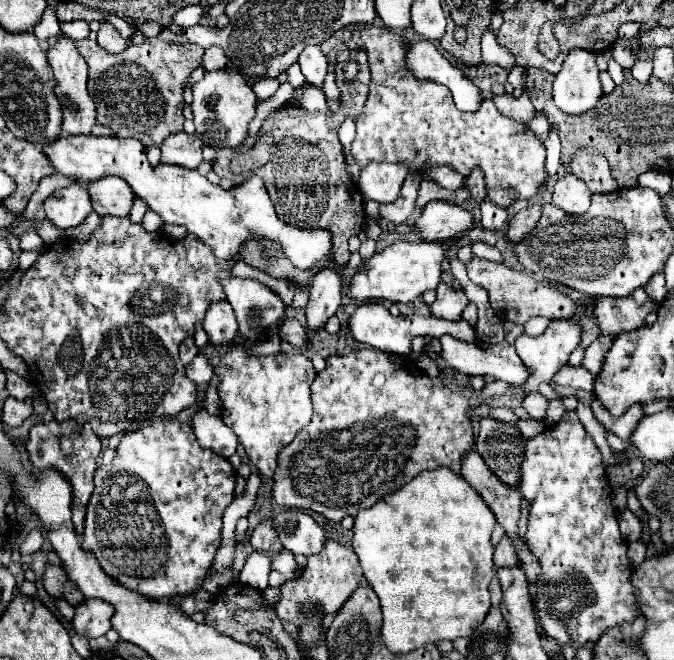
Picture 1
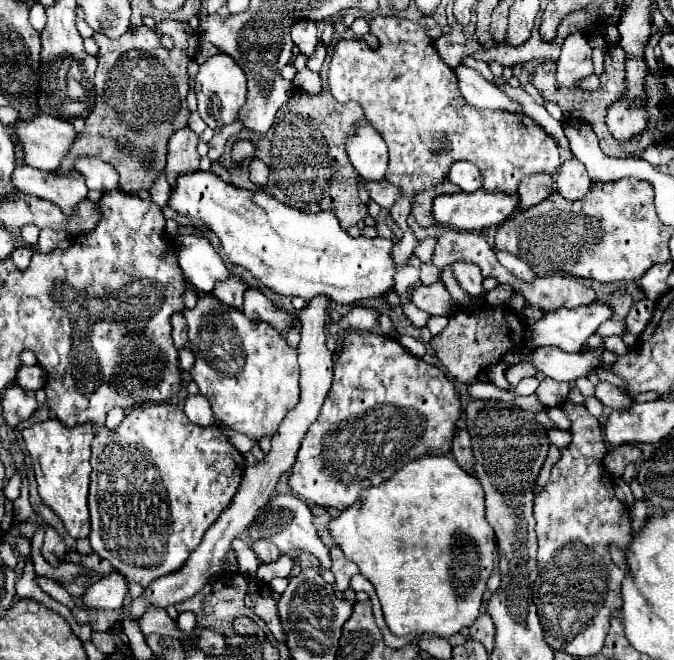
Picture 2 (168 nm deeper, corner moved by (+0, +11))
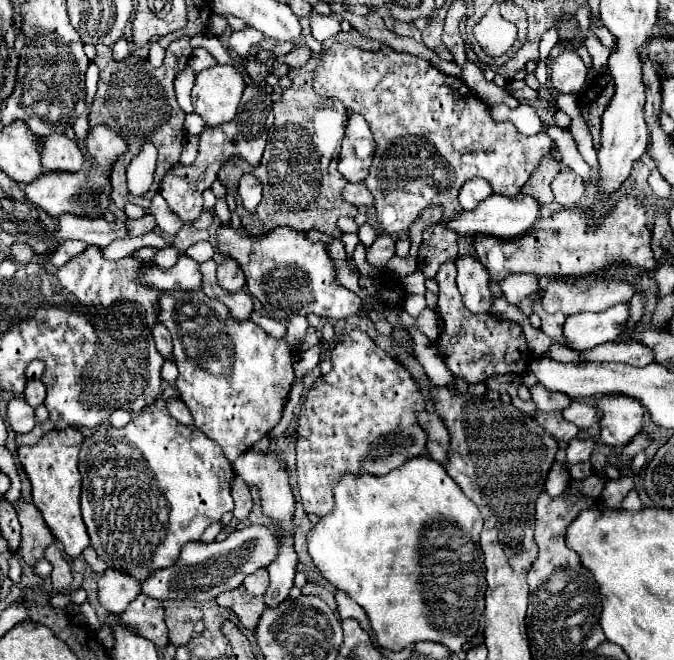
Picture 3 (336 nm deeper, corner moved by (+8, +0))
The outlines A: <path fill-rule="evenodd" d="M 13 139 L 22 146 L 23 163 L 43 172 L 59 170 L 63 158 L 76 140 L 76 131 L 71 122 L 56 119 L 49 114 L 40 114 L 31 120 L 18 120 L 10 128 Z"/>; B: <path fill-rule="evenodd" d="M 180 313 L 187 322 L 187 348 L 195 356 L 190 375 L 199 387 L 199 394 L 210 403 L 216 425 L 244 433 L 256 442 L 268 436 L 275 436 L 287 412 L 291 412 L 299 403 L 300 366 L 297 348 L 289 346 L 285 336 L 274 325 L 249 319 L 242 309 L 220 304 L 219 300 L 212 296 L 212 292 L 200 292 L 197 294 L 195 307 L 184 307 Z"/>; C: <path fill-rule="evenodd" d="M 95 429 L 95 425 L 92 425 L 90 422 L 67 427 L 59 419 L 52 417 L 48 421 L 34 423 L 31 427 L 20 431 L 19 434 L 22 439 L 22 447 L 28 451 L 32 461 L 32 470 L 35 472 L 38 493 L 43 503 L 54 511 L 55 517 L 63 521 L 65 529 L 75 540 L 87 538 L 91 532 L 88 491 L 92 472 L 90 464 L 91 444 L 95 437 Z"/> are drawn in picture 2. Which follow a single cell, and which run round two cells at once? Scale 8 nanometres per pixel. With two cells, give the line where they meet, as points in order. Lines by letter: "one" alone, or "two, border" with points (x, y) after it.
A: one
B: one
C: one

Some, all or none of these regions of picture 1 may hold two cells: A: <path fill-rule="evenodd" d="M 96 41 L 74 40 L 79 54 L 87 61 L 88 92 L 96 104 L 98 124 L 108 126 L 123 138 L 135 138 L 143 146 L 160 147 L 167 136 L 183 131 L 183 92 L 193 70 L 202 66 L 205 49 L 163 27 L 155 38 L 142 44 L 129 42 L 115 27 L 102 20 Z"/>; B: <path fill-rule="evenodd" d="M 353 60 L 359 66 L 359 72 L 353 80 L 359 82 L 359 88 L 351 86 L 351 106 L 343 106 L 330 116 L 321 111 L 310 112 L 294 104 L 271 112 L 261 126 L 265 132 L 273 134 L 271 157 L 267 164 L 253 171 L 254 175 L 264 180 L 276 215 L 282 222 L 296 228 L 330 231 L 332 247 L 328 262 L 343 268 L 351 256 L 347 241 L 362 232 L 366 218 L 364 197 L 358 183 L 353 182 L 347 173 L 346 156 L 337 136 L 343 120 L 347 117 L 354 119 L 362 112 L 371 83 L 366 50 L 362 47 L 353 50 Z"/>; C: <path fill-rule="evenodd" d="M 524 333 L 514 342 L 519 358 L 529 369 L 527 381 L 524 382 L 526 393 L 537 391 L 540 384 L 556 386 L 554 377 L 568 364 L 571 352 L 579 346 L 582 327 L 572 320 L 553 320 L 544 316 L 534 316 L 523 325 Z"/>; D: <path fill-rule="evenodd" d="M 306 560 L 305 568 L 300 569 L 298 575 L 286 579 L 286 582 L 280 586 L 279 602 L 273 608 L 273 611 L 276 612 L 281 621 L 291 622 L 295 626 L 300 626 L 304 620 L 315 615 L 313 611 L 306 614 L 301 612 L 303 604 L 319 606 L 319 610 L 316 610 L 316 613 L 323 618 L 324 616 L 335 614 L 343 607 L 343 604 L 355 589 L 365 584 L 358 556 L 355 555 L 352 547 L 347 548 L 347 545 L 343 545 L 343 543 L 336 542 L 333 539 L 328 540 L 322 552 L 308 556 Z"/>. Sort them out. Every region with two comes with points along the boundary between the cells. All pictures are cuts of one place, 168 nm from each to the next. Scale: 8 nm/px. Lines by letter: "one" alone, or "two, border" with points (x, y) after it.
A: two, border (96, 41), (110, 53), (122, 51), (129, 42)
B: one
C: two, border (551, 321), (538, 335), (533, 337), (524, 333)
D: one

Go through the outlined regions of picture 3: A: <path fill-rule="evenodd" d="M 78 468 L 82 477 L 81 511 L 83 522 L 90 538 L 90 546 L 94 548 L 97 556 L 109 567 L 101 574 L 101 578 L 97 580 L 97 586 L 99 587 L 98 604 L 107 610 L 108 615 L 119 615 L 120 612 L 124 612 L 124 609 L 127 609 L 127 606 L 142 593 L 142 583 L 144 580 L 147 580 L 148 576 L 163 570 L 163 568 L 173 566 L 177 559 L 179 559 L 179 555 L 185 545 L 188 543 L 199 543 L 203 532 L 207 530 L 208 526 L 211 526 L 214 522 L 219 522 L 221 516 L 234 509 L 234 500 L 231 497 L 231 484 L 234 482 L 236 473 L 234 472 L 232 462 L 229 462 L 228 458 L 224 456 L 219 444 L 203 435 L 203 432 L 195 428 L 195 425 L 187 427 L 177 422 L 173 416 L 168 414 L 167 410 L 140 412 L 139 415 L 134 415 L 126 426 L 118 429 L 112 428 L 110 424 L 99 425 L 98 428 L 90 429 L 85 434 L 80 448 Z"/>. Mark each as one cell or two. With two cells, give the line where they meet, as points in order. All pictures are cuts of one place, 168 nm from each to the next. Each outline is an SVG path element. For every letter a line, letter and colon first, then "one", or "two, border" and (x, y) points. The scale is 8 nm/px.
A: two, border (109, 568), (121, 571), (141, 583)

